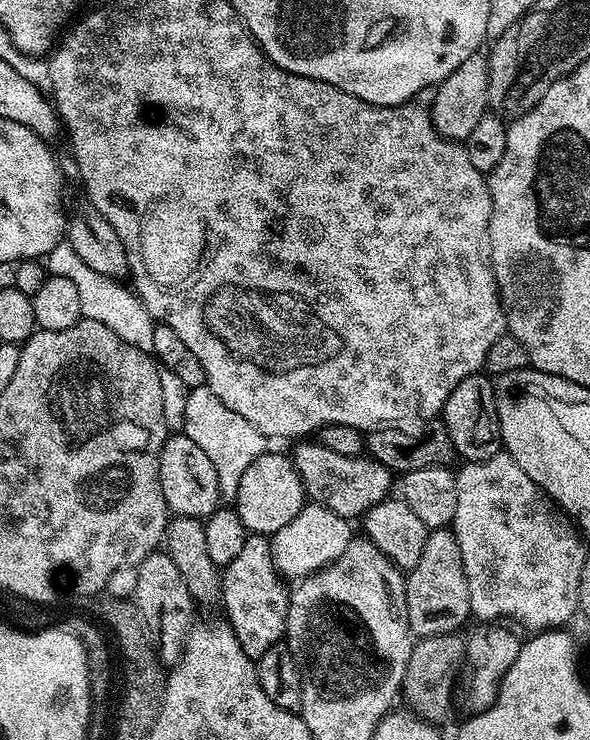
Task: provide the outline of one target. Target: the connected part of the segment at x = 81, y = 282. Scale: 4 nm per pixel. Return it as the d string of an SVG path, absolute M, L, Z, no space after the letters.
M67 242L54 246L54 250L48 252L46 267L51 275L61 276L69 282L74 282L74 287L78 290L78 298L82 302L83 319L102 322L102 326L114 330L114 334L118 334L122 342L130 346L138 346L138 350L151 353L156 324L131 287L121 281L106 278L106 274L98 274L98 270L90 270L90 266L86 266L86 262L82 262L82 258L74 254L74 250Z

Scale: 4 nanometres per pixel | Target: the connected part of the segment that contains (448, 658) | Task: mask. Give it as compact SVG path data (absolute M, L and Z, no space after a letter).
M449 634L447 636L425 636L417 639L412 645L410 662L406 662L406 674L402 689L402 700L410 706L411 711L423 720L441 722L454 708L454 693L458 688L458 677L461 675L464 662L463 635Z

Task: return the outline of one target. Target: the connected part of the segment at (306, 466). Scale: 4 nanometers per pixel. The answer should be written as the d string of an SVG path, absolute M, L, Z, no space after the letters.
M300 442L291 449L290 455L294 470L298 470L300 481L309 501L325 504L334 514L346 518L349 522L363 517L374 506L389 499L394 488L394 473L377 460L363 456L347 456L334 454L334 450L326 450L319 442Z

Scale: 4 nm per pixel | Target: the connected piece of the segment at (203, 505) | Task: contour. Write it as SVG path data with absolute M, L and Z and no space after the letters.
M172 434L164 441L160 455L160 481L166 506L172 516L185 516L203 522L221 507L222 497L214 465L196 443L190 442L188 436Z

